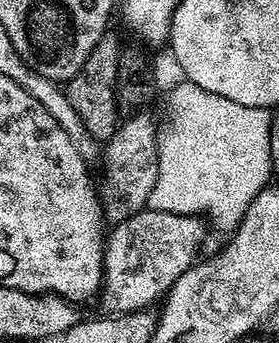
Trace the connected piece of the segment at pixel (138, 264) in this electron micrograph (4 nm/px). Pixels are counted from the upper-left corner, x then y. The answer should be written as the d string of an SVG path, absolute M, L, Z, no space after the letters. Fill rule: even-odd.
M145 207L131 213L104 241L103 295L112 296L121 313L147 309L172 289L183 272L197 263L196 251L204 240L199 215L163 212Z

